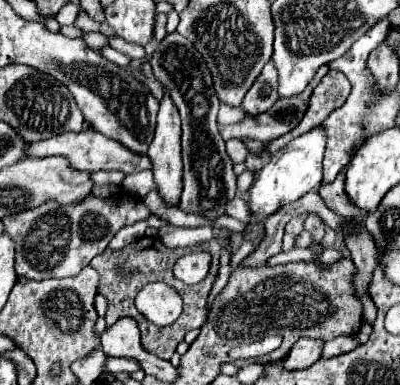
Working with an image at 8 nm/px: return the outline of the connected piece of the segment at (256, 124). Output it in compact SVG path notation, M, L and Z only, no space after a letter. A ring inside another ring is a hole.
M328 65L321 66L313 81L307 85L307 89L301 95L289 97L289 99L279 99L267 113L261 113L259 117L245 117L245 121L237 125L219 125L221 137L227 139L259 139L259 141L273 141L285 133L289 133L303 117L303 113L309 107L309 97L317 83L327 75L330 68Z

